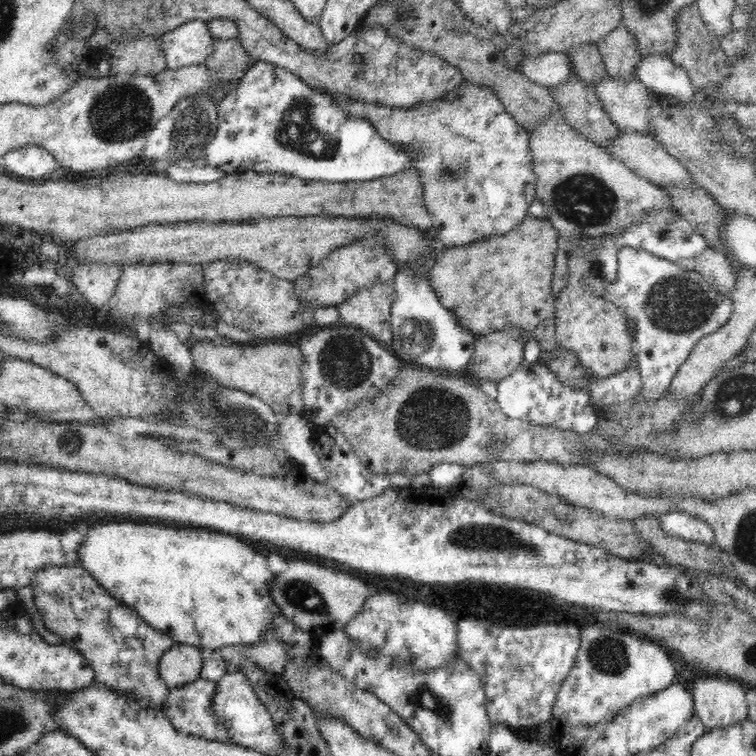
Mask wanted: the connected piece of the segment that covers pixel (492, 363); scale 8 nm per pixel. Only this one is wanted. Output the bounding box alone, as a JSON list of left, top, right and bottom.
[464,326,532,384]

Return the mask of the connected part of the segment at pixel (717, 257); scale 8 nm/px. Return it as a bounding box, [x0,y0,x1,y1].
[693,248,738,298]

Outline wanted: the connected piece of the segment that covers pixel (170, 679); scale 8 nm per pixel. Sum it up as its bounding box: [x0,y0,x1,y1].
[160,642,203,689]

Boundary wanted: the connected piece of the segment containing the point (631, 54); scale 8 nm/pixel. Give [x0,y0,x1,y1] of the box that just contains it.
[597,24,641,82]

